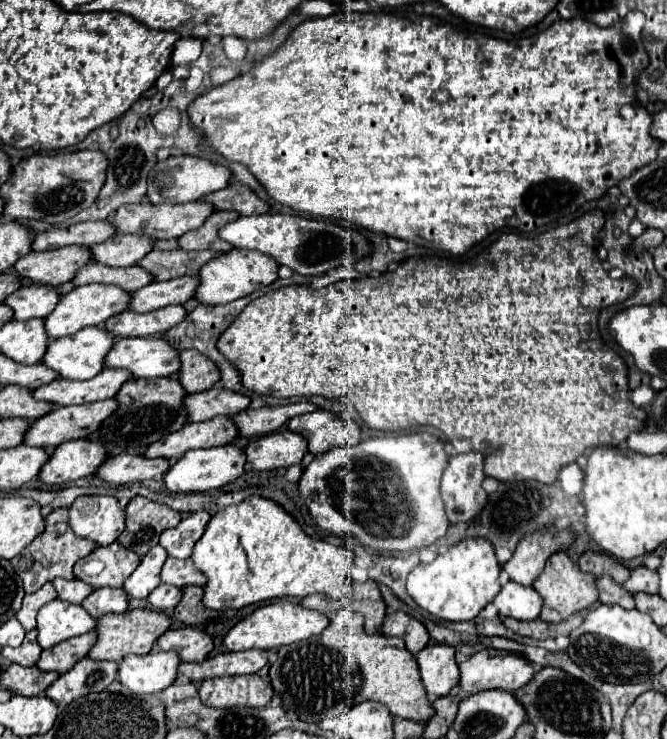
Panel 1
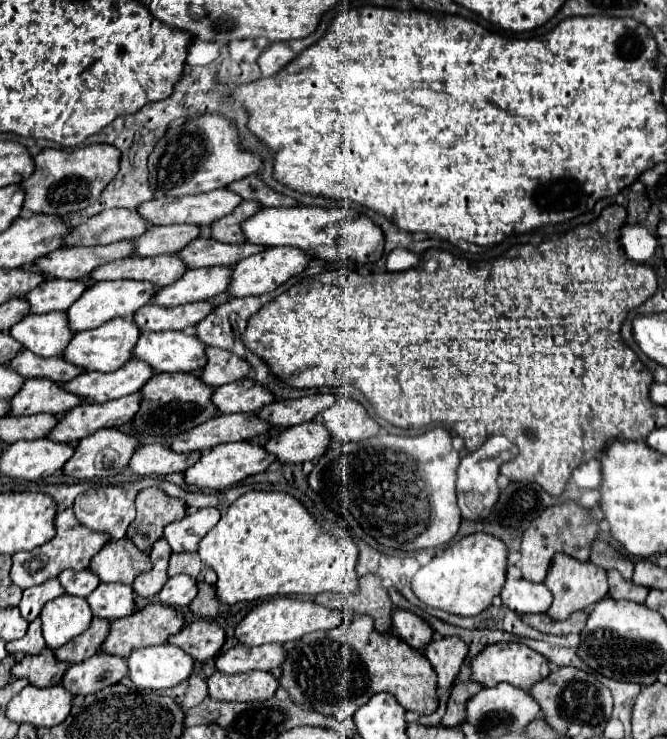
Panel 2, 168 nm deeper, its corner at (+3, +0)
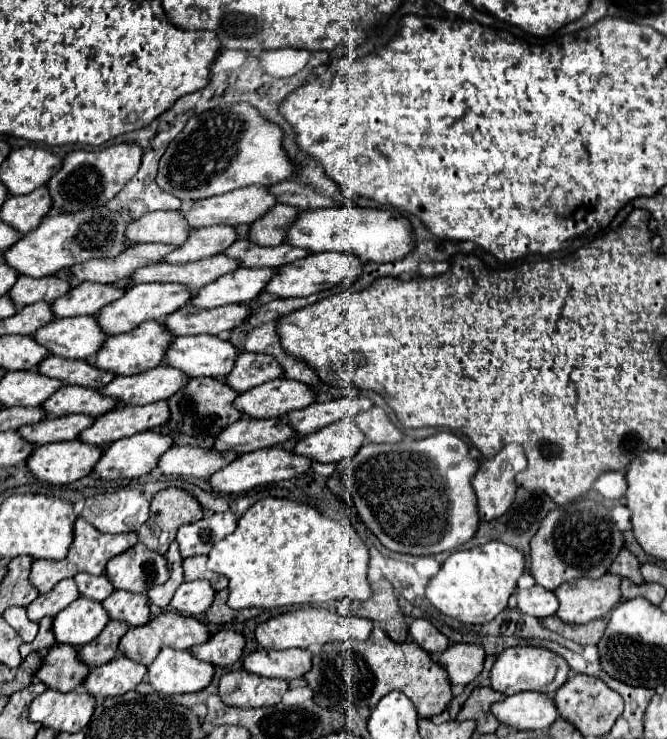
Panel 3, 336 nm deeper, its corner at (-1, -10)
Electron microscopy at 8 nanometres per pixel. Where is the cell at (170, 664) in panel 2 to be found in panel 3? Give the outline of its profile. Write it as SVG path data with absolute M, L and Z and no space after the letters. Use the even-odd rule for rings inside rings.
M163 649L149 665L147 679L163 695L203 691L215 675L215 665L199 661L189 651Z

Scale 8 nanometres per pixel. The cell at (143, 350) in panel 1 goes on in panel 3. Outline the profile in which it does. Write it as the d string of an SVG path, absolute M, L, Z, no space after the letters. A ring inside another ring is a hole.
M215 335L177 337L165 355L165 363L181 369L189 377L223 379L235 367L239 353L243 353L239 347Z

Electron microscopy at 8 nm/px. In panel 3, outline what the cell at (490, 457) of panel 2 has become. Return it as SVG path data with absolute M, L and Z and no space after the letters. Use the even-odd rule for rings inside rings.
M509 443L493 459L485 459L481 463L477 475L473 477L473 489L477 493L477 505L479 505L481 521L493 521L493 519L501 517L511 507L511 503L515 499L515 491L517 491L515 475L521 473L523 467L527 467L527 457L525 457L525 451L519 443Z

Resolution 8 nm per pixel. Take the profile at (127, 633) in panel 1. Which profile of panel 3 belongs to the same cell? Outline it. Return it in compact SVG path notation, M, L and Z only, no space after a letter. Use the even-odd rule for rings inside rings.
M167 611L159 617L155 617L153 621L149 621L147 625L141 625L141 627L131 627L127 631L127 635L121 639L119 643L119 651L137 661L137 663L143 663L143 665L151 665L153 659L159 655L159 651L163 647L173 647L173 649L191 649L195 645L201 645L209 639L209 631L207 627L197 621L195 617L185 617L185 615L179 615L177 611Z

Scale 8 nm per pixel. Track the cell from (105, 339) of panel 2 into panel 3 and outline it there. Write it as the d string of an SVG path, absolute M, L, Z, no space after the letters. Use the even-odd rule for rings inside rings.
M147 321L135 331L111 335L107 343L101 347L101 351L97 353L95 367L103 367L105 371L115 371L117 375L135 375L135 373L149 371L161 365L171 341L173 341L173 335L161 321Z

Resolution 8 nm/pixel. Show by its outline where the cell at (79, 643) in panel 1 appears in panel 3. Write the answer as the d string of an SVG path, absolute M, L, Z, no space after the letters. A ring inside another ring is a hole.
M109 621L107 627L101 631L101 635L95 641L91 641L79 649L79 659L83 659L83 663L87 663L89 667L111 661L117 655L117 645L119 645L121 637L127 633L127 629L129 629L127 623Z

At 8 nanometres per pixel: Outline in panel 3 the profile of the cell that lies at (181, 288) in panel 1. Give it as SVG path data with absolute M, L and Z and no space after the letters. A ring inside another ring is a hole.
M239 267L237 271L199 289L189 305L211 309L229 303L247 303L267 287L267 283L275 277L275 271L277 269L271 267Z

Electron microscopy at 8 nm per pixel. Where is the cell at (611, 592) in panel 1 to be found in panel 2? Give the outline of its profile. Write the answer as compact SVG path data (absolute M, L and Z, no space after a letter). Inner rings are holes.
M607 571L607 579L609 579L609 597L611 599L625 599L625 601L635 601L635 603L643 603L649 589L647 587L637 587L631 581L625 581L621 577L619 571Z

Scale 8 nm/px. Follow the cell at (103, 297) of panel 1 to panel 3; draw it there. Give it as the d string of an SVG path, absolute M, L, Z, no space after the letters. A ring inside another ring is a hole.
M139 283L127 289L127 293L121 299L103 307L101 313L97 315L97 321L109 335L127 333L145 321L163 321L167 315L187 305L187 301L191 301L193 295L195 293L183 283Z

